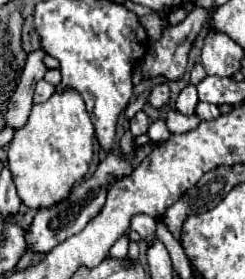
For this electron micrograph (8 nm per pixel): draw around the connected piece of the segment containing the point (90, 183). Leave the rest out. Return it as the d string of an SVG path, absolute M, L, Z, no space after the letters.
M108 153L106 159L98 165L96 173L92 177L80 181L78 185L74 185L72 193L62 203L56 203L54 207L44 207L36 213L34 223L28 227L28 235L26 235L28 249L34 249L38 253L48 253L52 247L56 247L70 235L80 233L86 227L86 223L92 221L102 211L110 185L118 179L124 179L126 175L132 175L132 171L134 171L134 165L128 157L122 157L118 153Z

